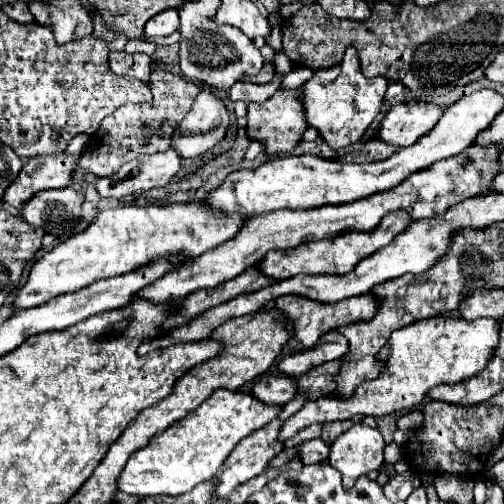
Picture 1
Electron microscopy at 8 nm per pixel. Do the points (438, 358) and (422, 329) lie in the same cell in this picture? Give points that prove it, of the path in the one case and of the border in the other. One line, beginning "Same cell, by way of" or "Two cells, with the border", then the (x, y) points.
Same cell, by way of (430, 344)

